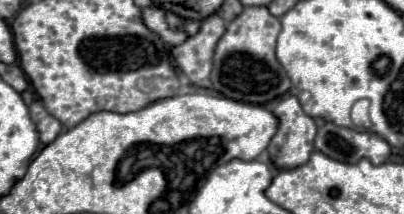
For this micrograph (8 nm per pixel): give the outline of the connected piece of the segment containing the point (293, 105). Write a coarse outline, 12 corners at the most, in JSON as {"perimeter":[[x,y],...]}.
{"perimeter":[[295,95],[273,113],[279,129],[267,147],[279,169],[303,165],[313,151],[315,121]]}

